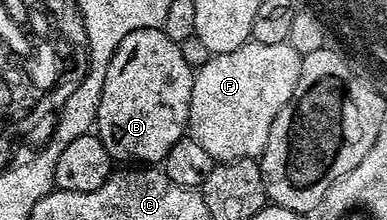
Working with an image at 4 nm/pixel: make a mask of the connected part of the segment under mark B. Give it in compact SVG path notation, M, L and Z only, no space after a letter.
M161 28L136 30L120 42L112 54L112 62L108 62L106 67L96 121L96 134L100 142L104 142L104 150L108 150L111 161L137 162L142 166L154 166L165 161L168 150L172 150L172 146L176 146L176 142L188 132L194 73L195 69L184 62L184 54L180 54L178 45L173 44Z

